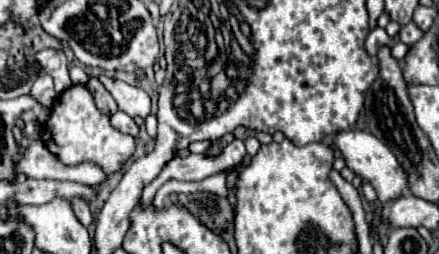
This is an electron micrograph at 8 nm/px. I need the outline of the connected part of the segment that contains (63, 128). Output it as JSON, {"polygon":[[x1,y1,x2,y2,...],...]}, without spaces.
{"polygon":[[72,86,56,98,52,116,42,130,42,140,62,164,74,166,78,162,98,162,106,170,106,174,116,172,136,148,132,136,114,130,110,126,110,118,96,110,94,98,86,90,86,86]]}

